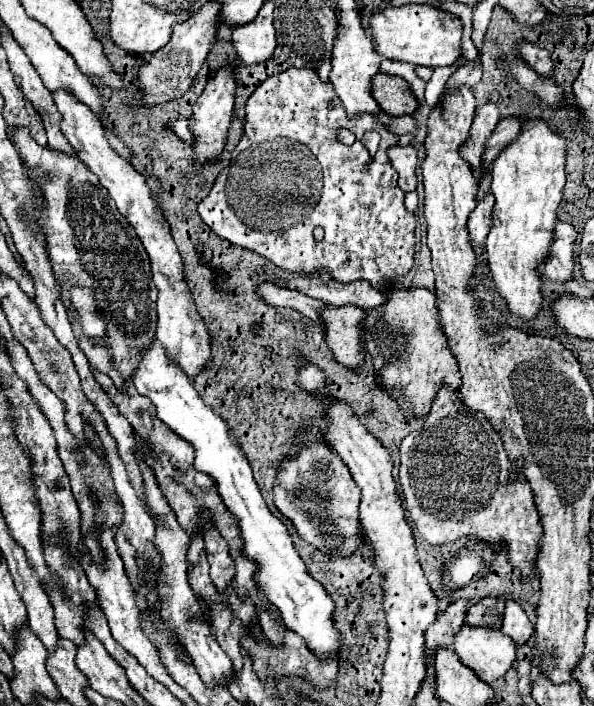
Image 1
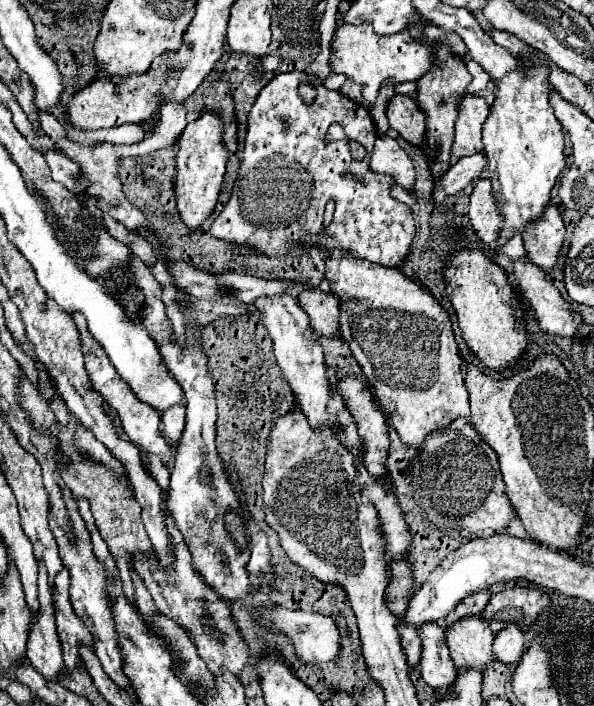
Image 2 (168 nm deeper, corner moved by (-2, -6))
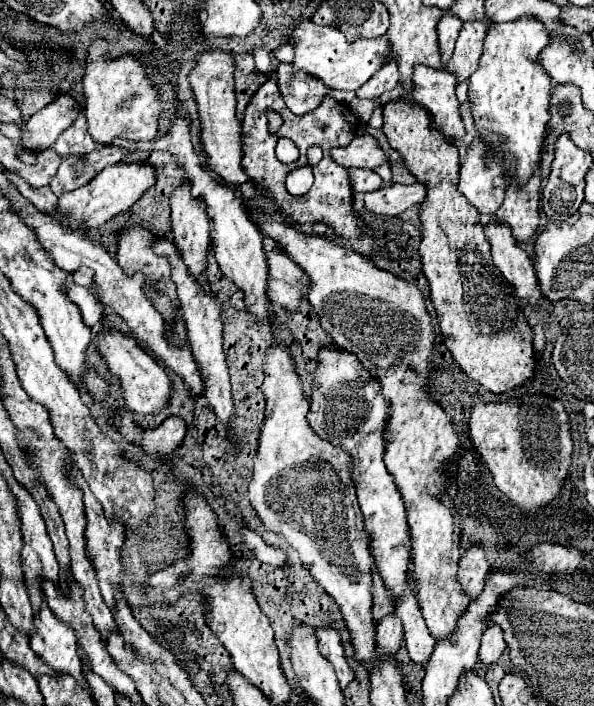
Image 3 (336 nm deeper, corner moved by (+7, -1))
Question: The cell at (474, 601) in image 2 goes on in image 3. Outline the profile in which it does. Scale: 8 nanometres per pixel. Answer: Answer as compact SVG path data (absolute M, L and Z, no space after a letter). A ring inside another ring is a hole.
M471 547L467 549L461 559L459 559L459 573L457 579L463 585L463 591L471 597L477 599L479 593L483 593L485 587L485 579L491 573L491 567L485 559L483 549L479 547Z

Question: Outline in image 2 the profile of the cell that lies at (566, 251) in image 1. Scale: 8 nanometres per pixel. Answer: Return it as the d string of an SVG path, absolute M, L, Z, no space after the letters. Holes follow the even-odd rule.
M548 202L548 210L540 214L540 222L532 222L528 230L522 230L522 240L528 258L546 272L550 272L550 268L556 264L564 244L564 236L564 222L552 202Z

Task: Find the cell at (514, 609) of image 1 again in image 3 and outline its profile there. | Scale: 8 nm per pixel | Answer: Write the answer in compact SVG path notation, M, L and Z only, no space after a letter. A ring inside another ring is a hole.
M491 625L485 629L483 637L481 637L481 649L479 649L479 661L489 665L495 663L501 653L505 651L507 643L503 639L503 629L499 625Z

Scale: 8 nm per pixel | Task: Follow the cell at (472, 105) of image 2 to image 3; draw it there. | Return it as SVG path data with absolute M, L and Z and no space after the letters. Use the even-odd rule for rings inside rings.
M417 65L413 73L413 93L407 97L429 111L435 127L449 141L461 141L467 135L459 113L455 85L457 77L453 73Z

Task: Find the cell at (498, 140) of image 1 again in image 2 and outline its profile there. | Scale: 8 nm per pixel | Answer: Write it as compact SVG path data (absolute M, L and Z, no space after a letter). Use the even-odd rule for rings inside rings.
M472 154L472 156L460 158L456 162L456 166L452 164L450 170L436 182L436 188L444 190L446 196L452 196L460 190L466 190L478 180L484 164L486 164L484 154Z

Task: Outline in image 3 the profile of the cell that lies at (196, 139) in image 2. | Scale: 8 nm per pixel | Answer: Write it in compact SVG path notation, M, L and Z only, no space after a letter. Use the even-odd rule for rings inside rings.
M183 181L171 193L171 223L183 261L195 277L205 271L205 257L211 243L211 223L201 197L191 197L191 183Z

